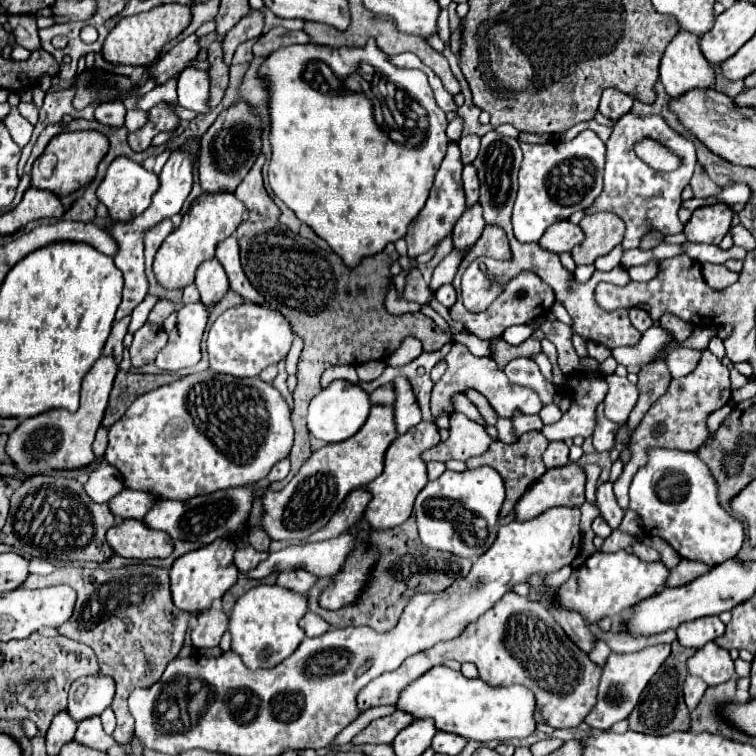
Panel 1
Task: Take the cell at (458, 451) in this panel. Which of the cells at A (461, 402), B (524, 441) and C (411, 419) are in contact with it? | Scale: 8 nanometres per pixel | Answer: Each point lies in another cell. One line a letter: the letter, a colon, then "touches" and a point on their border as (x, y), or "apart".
A: touches (468, 417)
B: touches (481, 454)
C: apart

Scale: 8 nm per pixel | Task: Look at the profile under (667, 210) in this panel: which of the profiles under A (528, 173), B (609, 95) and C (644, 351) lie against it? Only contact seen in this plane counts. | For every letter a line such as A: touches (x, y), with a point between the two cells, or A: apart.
A: touches (603, 177)
B: touches (623, 115)
C: apart

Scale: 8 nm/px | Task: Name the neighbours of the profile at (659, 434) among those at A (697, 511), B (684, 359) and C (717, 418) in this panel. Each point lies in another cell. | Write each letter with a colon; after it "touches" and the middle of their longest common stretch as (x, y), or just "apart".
A: touches (645, 462)
B: touches (690, 371)
C: touches (712, 412)

